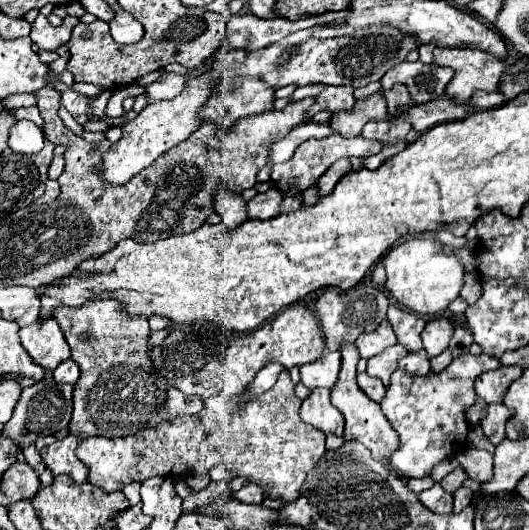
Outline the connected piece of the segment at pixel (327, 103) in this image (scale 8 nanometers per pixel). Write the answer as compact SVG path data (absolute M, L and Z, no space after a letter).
M322 84L300 86L292 94L292 102L302 100L306 96L316 98L316 104L310 108L310 116L314 116L320 110L330 110L330 112L350 110L354 106L354 102L356 102L354 90L350 90L350 86L322 86Z

